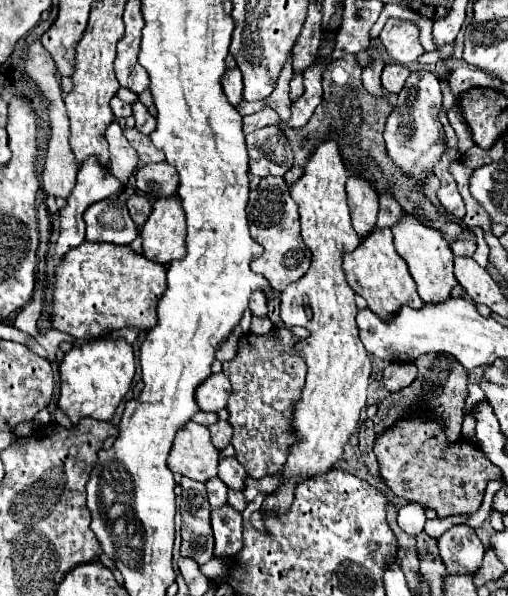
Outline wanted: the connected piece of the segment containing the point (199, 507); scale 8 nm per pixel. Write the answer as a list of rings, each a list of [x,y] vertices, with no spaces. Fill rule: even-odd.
[[[181,478],[181,536],[183,536],[183,544],[181,544],[181,556],[185,558],[193,558],[197,564],[205,564],[213,558],[213,530],[211,530],[211,508],[207,502],[207,488],[203,482],[191,480],[191,478]]]

